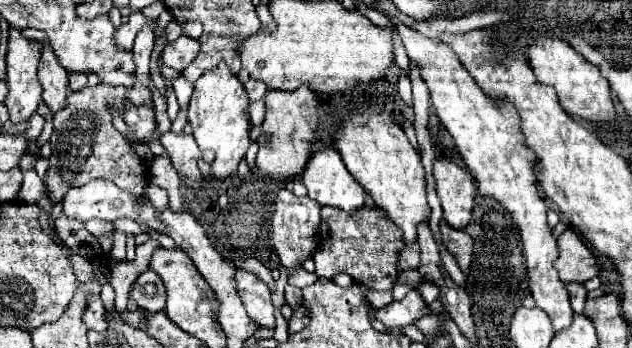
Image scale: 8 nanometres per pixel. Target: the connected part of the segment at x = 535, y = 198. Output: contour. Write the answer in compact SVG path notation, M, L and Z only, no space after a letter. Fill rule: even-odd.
M391 19L391 23L401 35L409 59L419 65L421 79L431 93L431 103L441 123L455 139L455 145L459 147L467 169L475 173L479 195L493 197L511 213L523 243L529 289L537 307L549 315L555 331L567 329L573 321L573 309L569 305L567 289L561 283L557 269L553 267L557 259L557 239L551 235L551 227L547 223L547 205L537 191L537 179L533 175L537 155L533 155L533 149L525 147L525 137L521 135L521 131L517 131L517 127L521 127L517 113L513 111L513 107L509 107L509 103L489 99L489 95L461 65L451 47L417 33L397 19Z

